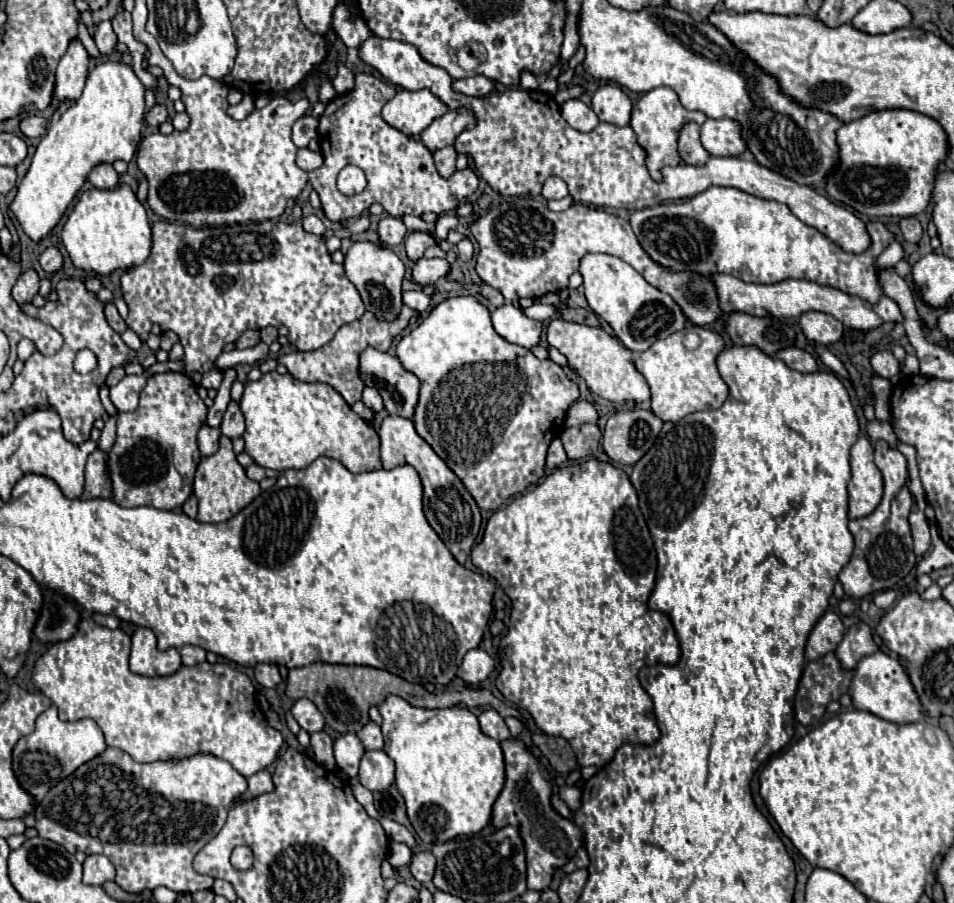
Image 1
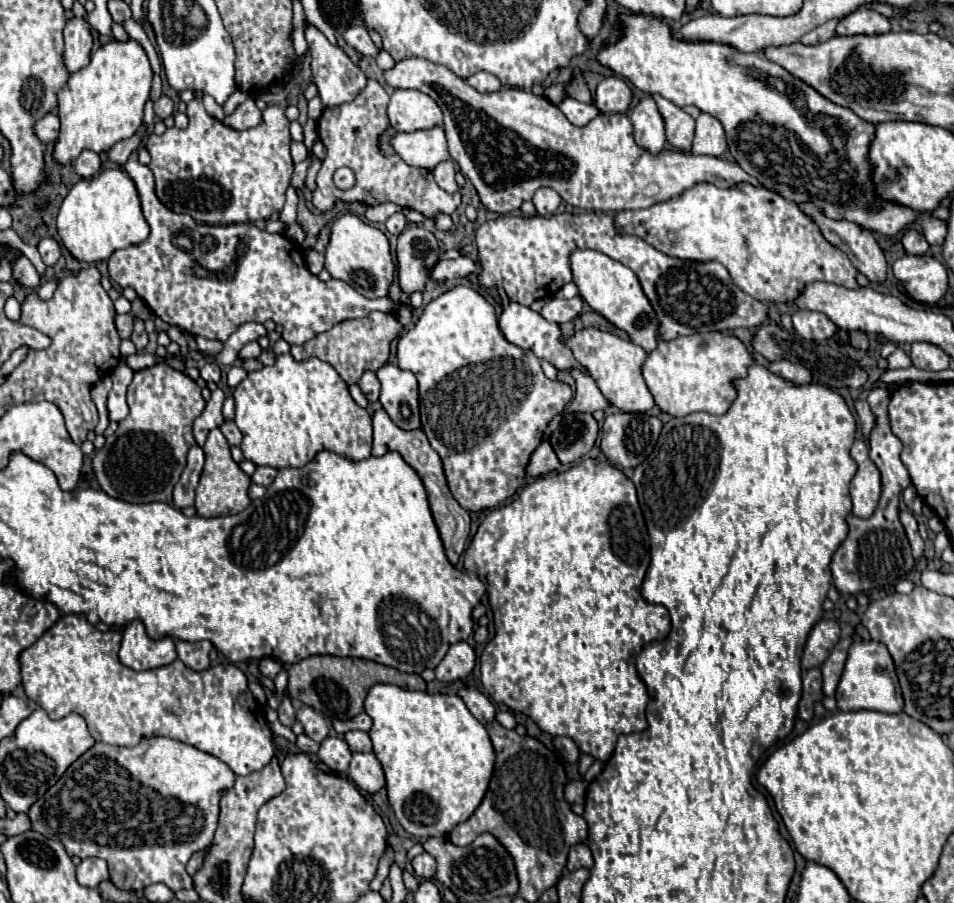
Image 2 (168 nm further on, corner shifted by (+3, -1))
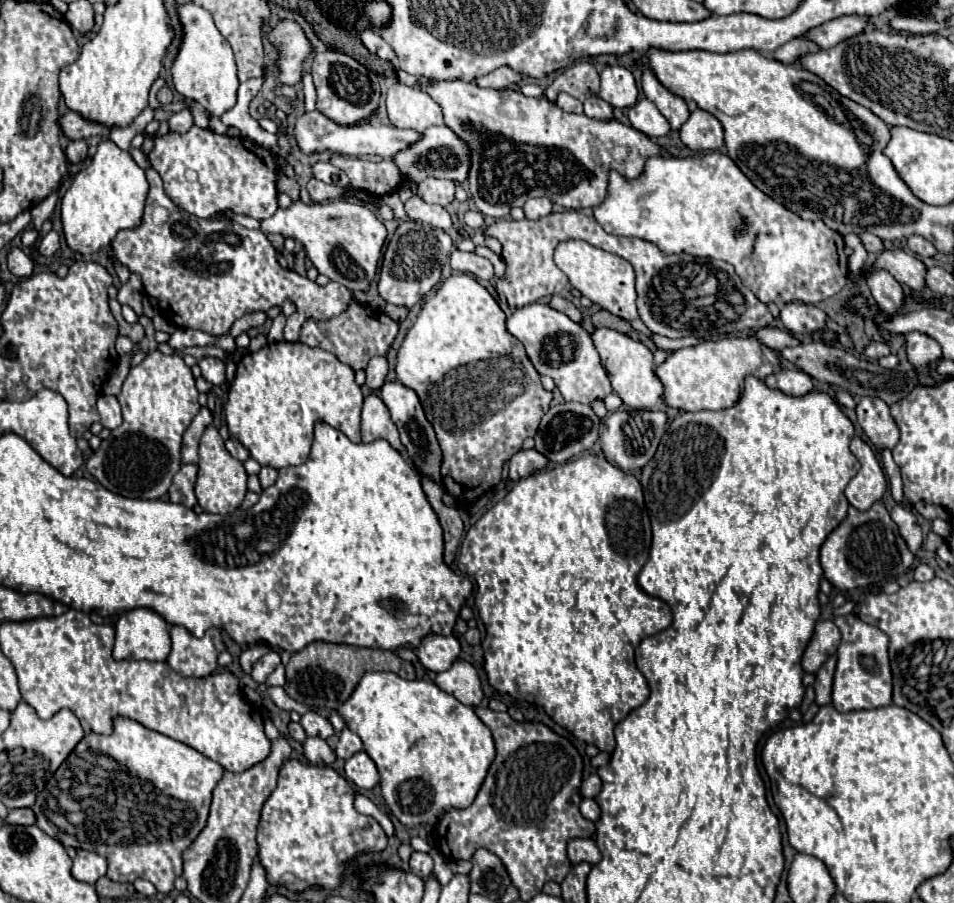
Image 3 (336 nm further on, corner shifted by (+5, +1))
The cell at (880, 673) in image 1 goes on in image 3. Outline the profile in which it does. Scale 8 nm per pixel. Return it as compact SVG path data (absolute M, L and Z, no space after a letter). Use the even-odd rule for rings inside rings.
M857 615L835 617L843 639L837 649L837 669L833 679L833 707L837 711L855 711L855 709L875 709L891 703L891 669L889 669L889 637L861 621Z

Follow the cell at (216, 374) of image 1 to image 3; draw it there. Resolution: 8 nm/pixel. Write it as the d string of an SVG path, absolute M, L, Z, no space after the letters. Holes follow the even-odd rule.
M203 357L199 361L203 377L213 383L213 385L223 385L225 383L225 363L217 357Z

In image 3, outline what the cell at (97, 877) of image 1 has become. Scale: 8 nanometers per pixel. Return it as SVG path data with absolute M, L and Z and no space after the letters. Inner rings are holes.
M77 851L77 857L73 859L73 869L71 875L77 881L85 881L85 883L95 883L99 877L103 877L107 871L107 861L105 857L93 853L93 851Z

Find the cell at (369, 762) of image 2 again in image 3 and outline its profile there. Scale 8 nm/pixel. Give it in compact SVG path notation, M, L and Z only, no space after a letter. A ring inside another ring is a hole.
M359 751L345 761L345 775L359 789L373 789L379 783L379 771L365 751Z

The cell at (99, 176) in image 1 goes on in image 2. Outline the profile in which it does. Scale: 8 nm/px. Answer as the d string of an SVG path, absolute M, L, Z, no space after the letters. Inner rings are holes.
M83 151L75 161L75 171L83 179L91 179L101 171L101 159L95 151Z

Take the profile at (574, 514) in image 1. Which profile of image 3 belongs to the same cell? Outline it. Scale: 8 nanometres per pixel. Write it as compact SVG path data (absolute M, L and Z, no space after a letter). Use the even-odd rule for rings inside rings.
M583 455L573 461L567 461L563 465L557 465L553 469L537 471L521 481L517 481L511 491L497 501L485 515L467 531L461 555L459 555L459 571L467 573L467 577L475 583L475 607L479 611L479 617L485 625L485 639L483 639L483 651L485 651L485 671L489 677L489 683L501 691L509 693L515 699L525 699L529 703L535 703L543 707L555 723L571 731L577 739L591 743L599 747L599 751L611 753L615 749L615 737L613 729L619 721L623 721L633 709L643 705L649 697L649 686L641 671L635 667L635 649L645 639L651 637L663 629L667 629L673 621L671 609L665 601L647 595L637 585L637 575L641 567L645 565L649 557L651 547L651 525L647 507L643 501L643 489L635 475L621 471L619 467L611 465L601 455Z

